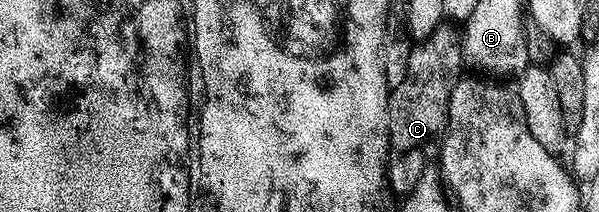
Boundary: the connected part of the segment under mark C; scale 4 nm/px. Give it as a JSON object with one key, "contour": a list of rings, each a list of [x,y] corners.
{"contour":[[[451,24],[438,26],[429,37],[416,41],[410,47],[408,68],[401,84],[390,87],[387,96],[387,127],[389,128],[390,150],[387,151],[387,182],[390,189],[396,190],[399,196],[407,195],[421,180],[427,166],[432,165],[431,158],[440,153],[443,138],[447,134],[449,120],[449,100],[453,96],[453,88],[464,77],[463,39],[458,29],[454,30]]]}

